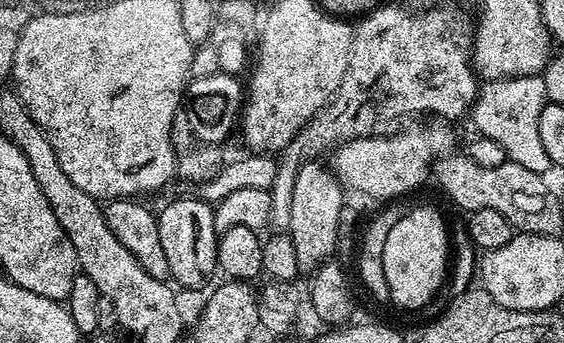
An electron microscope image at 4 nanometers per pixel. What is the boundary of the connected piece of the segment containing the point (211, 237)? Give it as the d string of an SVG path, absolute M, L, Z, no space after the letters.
M190 198L190 200L173 200L162 212L156 213L159 243L163 245L163 254L167 254L169 275L174 285L201 288L208 282L209 275L218 271L219 233L215 230L213 209L214 205L210 201Z

